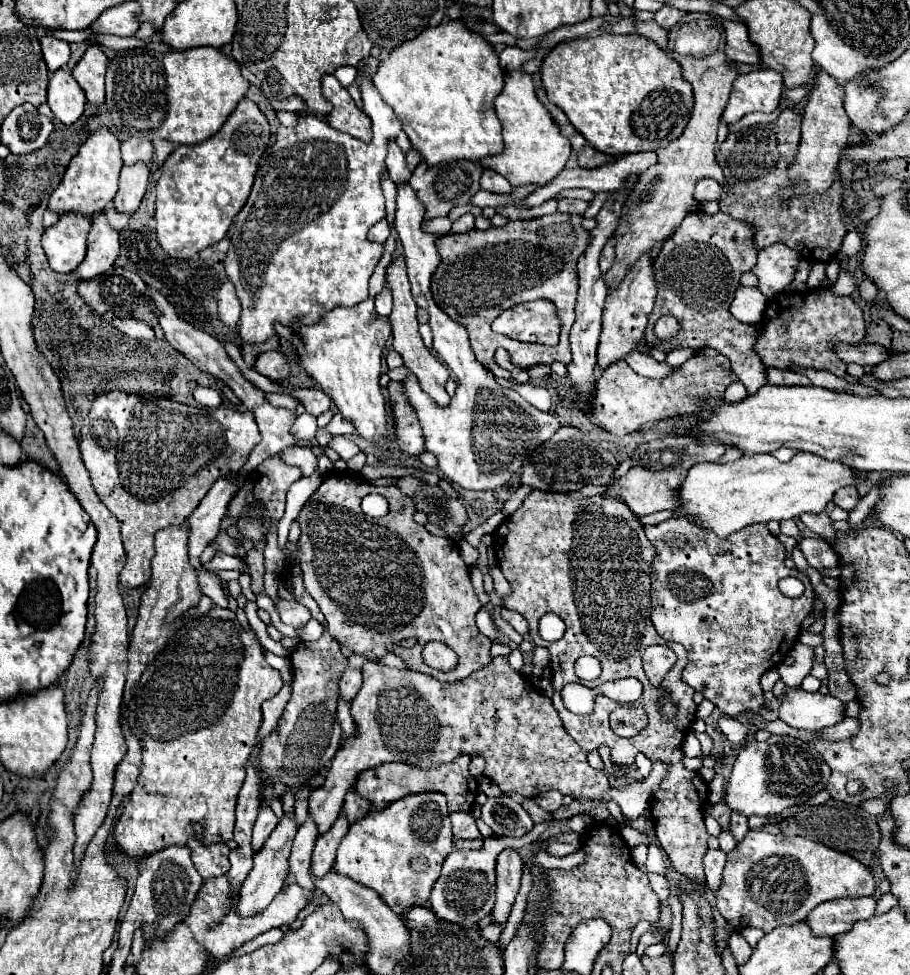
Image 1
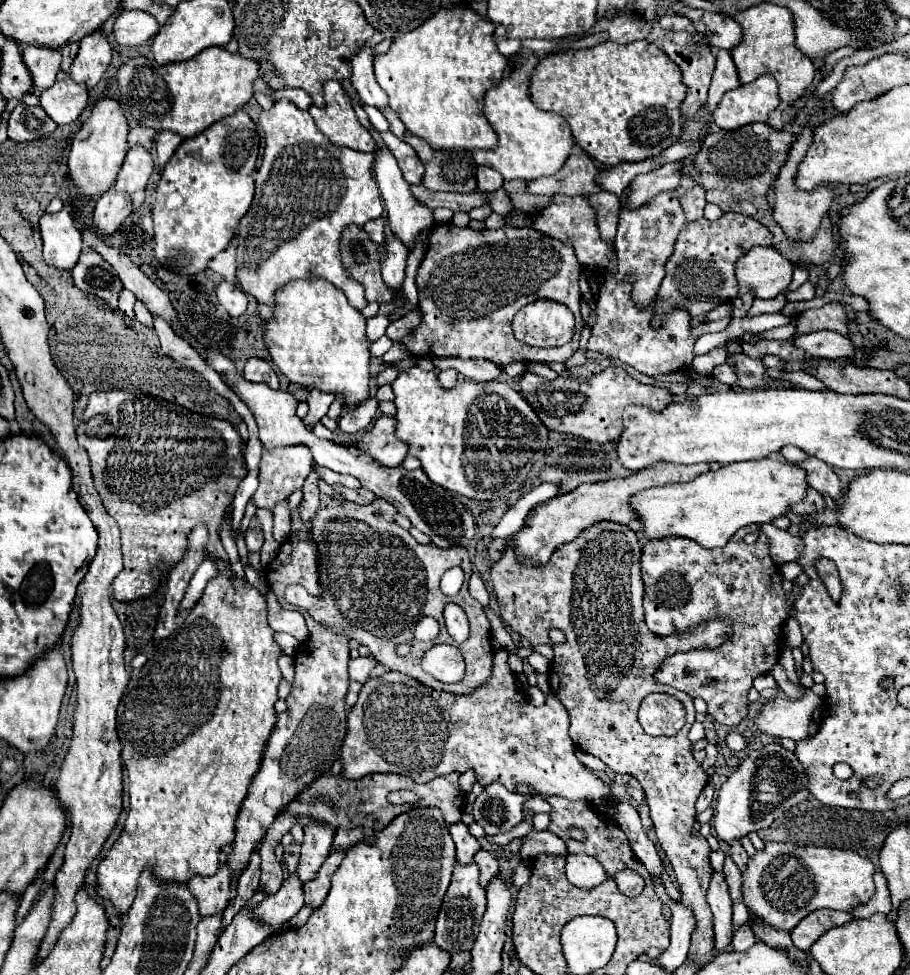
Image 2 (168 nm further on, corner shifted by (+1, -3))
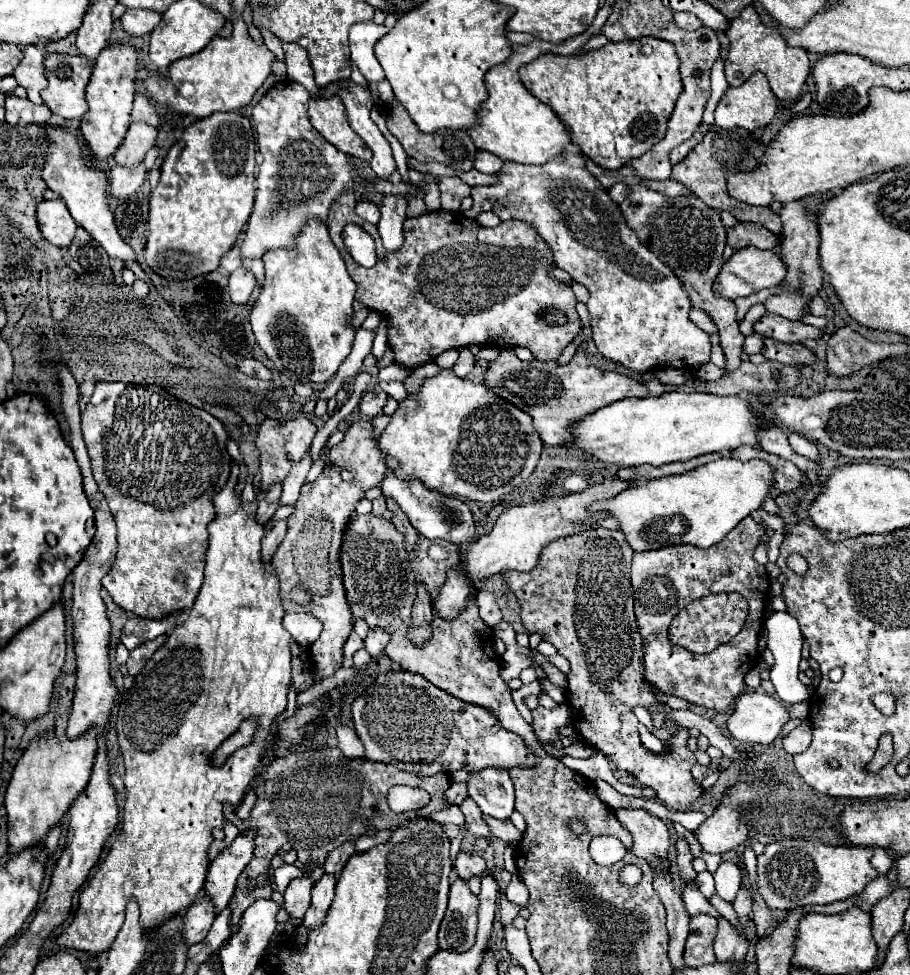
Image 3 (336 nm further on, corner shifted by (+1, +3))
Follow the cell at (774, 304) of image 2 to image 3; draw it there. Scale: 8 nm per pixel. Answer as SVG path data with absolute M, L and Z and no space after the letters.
M750 334L750 336L746 336L746 342L744 342L744 346L746 346L746 354L760 354L762 350L764 350L764 336L760 336L760 334Z

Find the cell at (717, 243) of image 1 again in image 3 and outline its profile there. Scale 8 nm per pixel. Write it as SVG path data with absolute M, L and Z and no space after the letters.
M736 222L736 226L726 228L726 242L728 246L736 250L742 250L746 246L756 246L756 248L776 248L778 246L778 236L774 236L768 228L762 224L754 222Z

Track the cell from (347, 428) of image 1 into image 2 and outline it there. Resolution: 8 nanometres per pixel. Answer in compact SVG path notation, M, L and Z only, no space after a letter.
M368 398L368 402L362 402L360 406L346 410L340 418L338 418L338 426L342 432L346 434L358 434L362 430L366 430L370 426L370 422L374 420L376 412L378 412L378 400L376 398Z

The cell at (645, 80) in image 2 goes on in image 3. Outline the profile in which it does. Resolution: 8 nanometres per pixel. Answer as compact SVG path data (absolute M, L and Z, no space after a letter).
M636 38L636 40L624 40L624 42L608 42L606 46L598 48L598 50L590 50L590 52L578 52L578 54L572 54L572 56L560 56L560 54L542 54L538 56L532 64L528 66L522 66L520 68L520 80L522 84L528 88L528 92L532 92L536 98L540 98L544 104L548 104L560 118L562 122L570 128L572 132L572 142L578 144L584 152L584 156L588 156L592 162L596 162L598 166L602 168L608 168L608 170L618 170L620 166L628 164L632 158L638 158L642 156L644 152L648 152L656 142L660 142L666 134L666 124L668 124L668 118L674 110L674 104L682 92L682 80L680 80L680 72L678 72L678 66L680 66L680 58L674 50L674 46L666 40L658 40L658 38Z

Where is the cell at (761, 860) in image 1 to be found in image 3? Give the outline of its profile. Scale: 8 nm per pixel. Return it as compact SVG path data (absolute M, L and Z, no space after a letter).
M808 840L772 842L758 856L758 892L770 910L792 910L796 906L830 904L860 894L878 874L870 864L872 848L828 846Z

